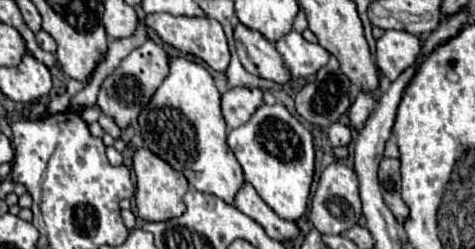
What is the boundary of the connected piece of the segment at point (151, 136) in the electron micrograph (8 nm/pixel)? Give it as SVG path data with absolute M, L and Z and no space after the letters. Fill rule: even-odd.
M171 57L169 75L137 117L137 131L145 147L175 171L193 171L209 193L233 203L233 191L237 191L245 179L241 175L241 165L233 159L229 147L225 147L227 127L221 119L221 95L211 73L203 65L185 57Z

